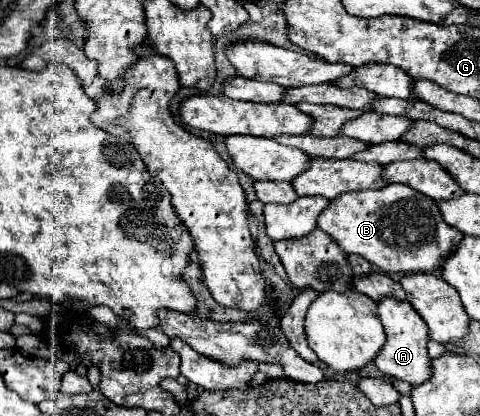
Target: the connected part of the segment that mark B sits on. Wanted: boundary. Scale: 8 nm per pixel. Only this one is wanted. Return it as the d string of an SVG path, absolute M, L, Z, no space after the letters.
M398 183L376 191L334 197L318 217L318 227L326 231L344 253L362 255L384 273L436 273L442 269L446 255L450 255L462 239L462 233L442 219L434 199Z

